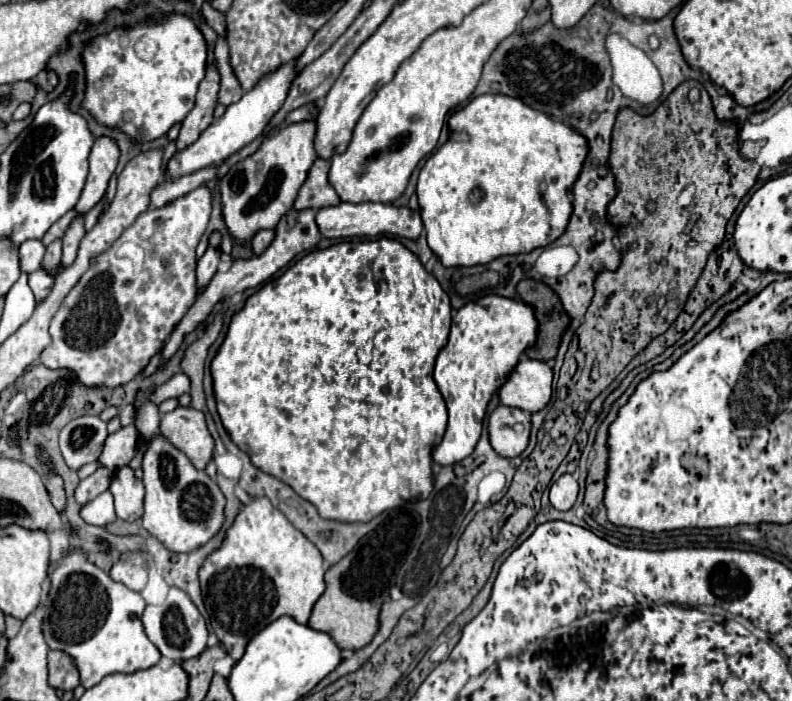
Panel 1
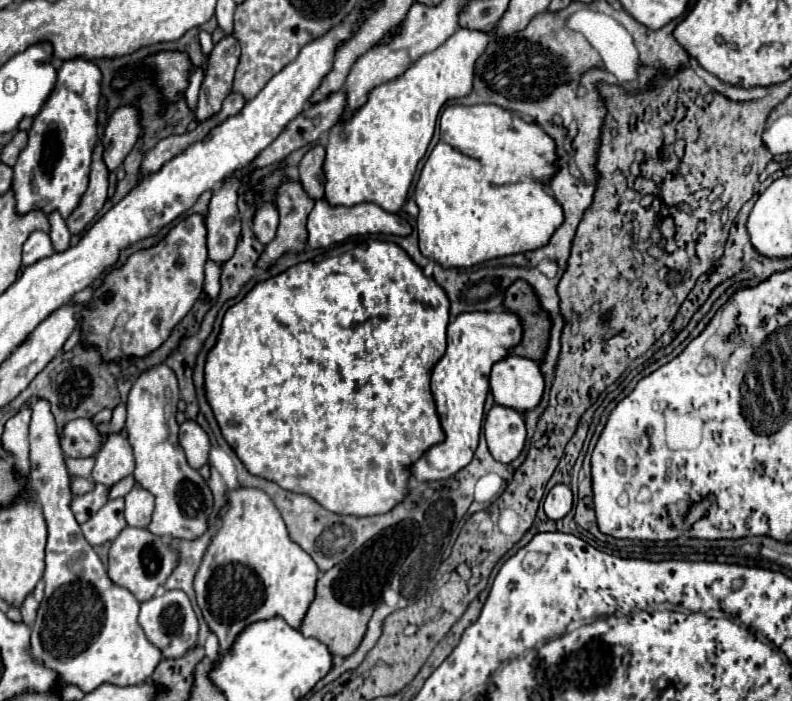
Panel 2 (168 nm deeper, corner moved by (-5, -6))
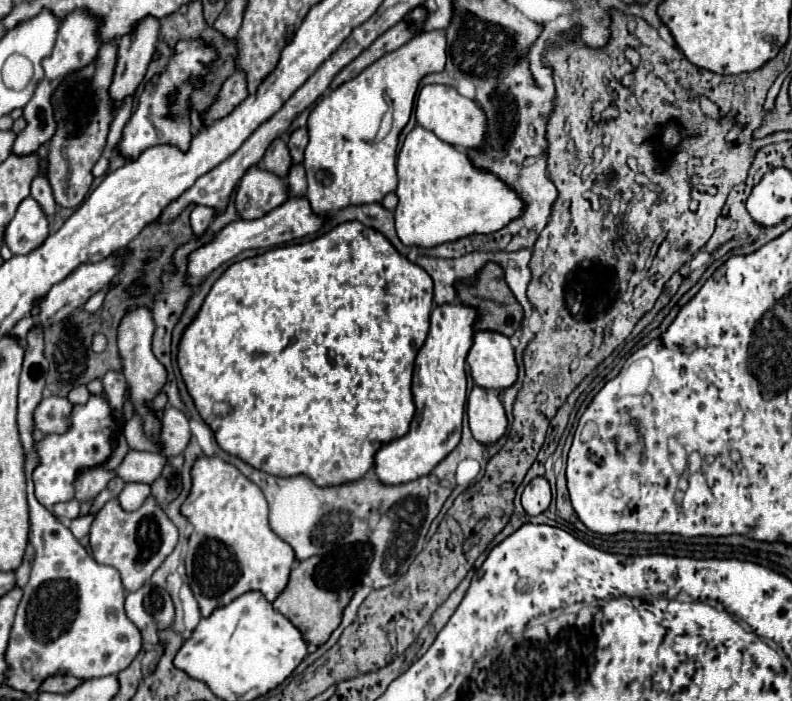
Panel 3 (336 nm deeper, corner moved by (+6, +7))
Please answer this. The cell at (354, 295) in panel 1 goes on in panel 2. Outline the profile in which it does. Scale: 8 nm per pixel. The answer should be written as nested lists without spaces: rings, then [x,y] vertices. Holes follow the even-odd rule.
[[[378,239],[346,241],[340,247],[318,255],[314,261],[298,263],[288,271],[270,277],[264,283],[258,283],[240,303],[226,311],[218,343],[206,359],[206,397],[226,443],[236,451],[236,455],[252,475],[270,479],[286,491],[308,495],[324,509],[338,515],[382,515],[392,511],[392,507],[396,507],[396,503],[400,503],[400,499],[408,495],[412,463],[416,463],[432,445],[444,439],[444,429],[440,427],[436,403],[430,391],[430,375],[434,365],[446,351],[448,321],[450,303],[444,295],[444,289],[434,279],[426,277],[402,247]]]

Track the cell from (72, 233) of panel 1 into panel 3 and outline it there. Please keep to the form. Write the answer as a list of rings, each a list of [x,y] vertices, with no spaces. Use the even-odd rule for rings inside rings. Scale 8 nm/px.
[[[117,40],[103,42],[95,60],[83,66],[81,70],[67,74],[51,96],[57,130],[49,140],[47,178],[53,186],[53,196],[59,206],[77,208],[85,200],[89,186],[93,182],[91,168],[105,150],[109,126],[115,118],[115,102],[109,96],[115,64],[117,64]]]

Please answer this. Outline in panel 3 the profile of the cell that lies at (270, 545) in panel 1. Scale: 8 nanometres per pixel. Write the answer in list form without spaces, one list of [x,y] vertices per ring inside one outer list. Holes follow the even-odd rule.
[[[199,456],[191,468],[191,492],[181,504],[181,514],[193,526],[185,566],[203,616],[249,590],[263,592],[269,602],[283,592],[295,564],[295,552],[269,528],[267,500],[261,488],[233,464],[219,456]]]

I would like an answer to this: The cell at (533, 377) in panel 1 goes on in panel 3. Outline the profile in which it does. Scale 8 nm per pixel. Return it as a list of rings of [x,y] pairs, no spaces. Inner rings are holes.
[[[491,330],[475,332],[467,366],[473,382],[483,388],[505,390],[517,380],[515,350],[509,338]]]

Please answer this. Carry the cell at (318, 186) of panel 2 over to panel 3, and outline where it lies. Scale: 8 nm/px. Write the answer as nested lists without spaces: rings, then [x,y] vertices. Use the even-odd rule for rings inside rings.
[[[297,128],[297,130],[291,134],[287,146],[289,146],[289,152],[291,152],[293,162],[295,162],[295,164],[303,162],[303,152],[305,152],[305,146],[307,146],[307,128]]]

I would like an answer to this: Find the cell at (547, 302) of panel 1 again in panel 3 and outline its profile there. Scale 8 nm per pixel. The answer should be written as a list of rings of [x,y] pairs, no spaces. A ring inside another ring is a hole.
[[[487,262],[481,268],[481,274],[477,274],[477,280],[469,286],[465,282],[457,282],[457,298],[461,304],[471,306],[477,310],[477,320],[475,320],[475,330],[493,330],[505,336],[515,334],[515,330],[521,324],[523,318],[523,310],[519,306],[519,302],[513,298],[505,278],[503,278],[503,270],[501,266],[497,266],[495,262]]]

